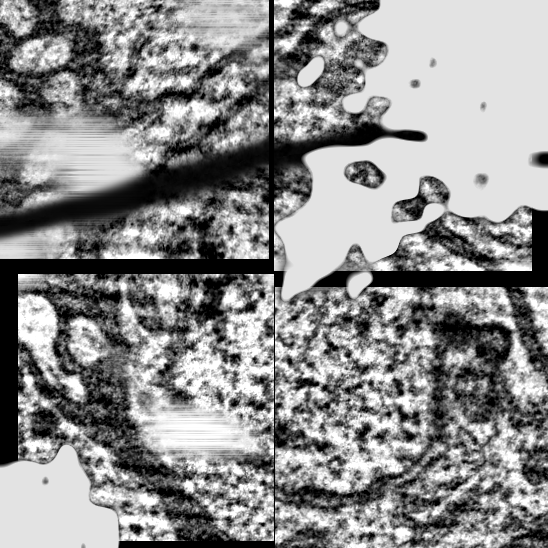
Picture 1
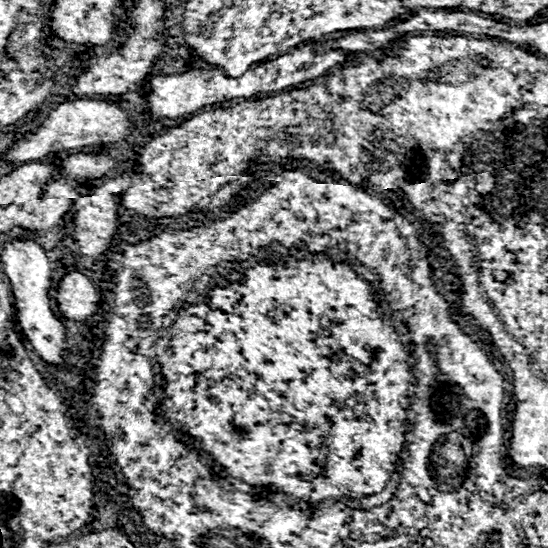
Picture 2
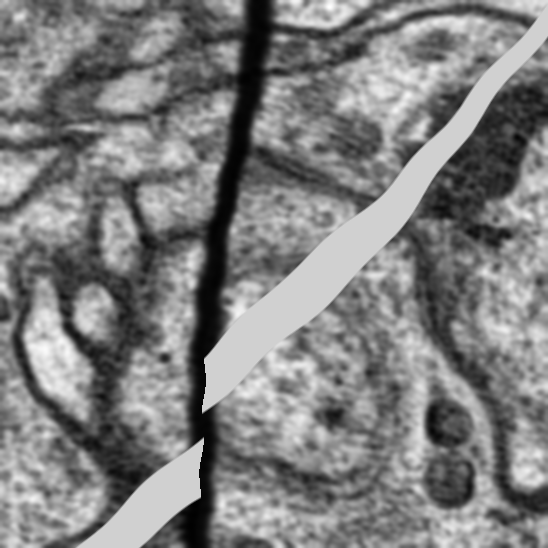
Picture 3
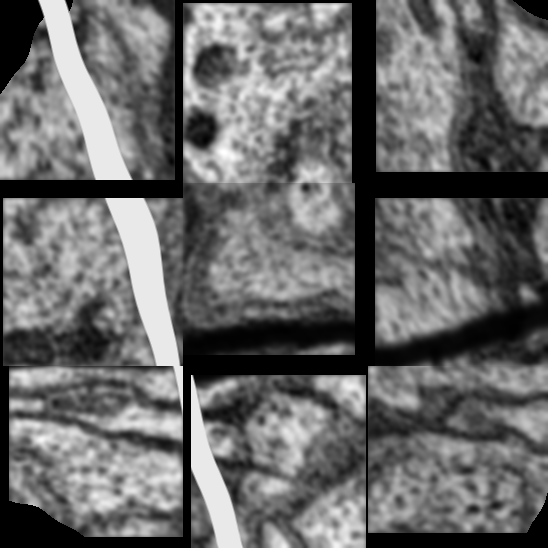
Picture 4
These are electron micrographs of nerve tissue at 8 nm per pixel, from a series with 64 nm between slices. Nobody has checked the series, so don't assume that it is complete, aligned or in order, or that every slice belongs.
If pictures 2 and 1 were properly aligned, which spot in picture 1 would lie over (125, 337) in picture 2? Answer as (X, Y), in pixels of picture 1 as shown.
(153, 375)

